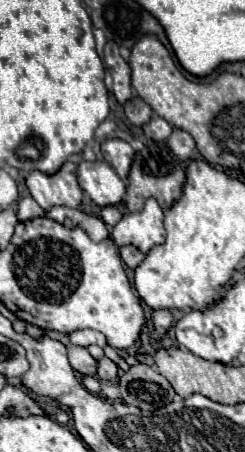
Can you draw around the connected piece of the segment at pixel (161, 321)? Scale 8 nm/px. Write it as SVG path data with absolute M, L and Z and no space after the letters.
M162 308L162 310L156 310L154 314L152 314L152 322L156 324L154 328L156 328L156 336L164 336L166 334L166 330L170 328L170 324L172 324L172 312L168 312L168 308Z

